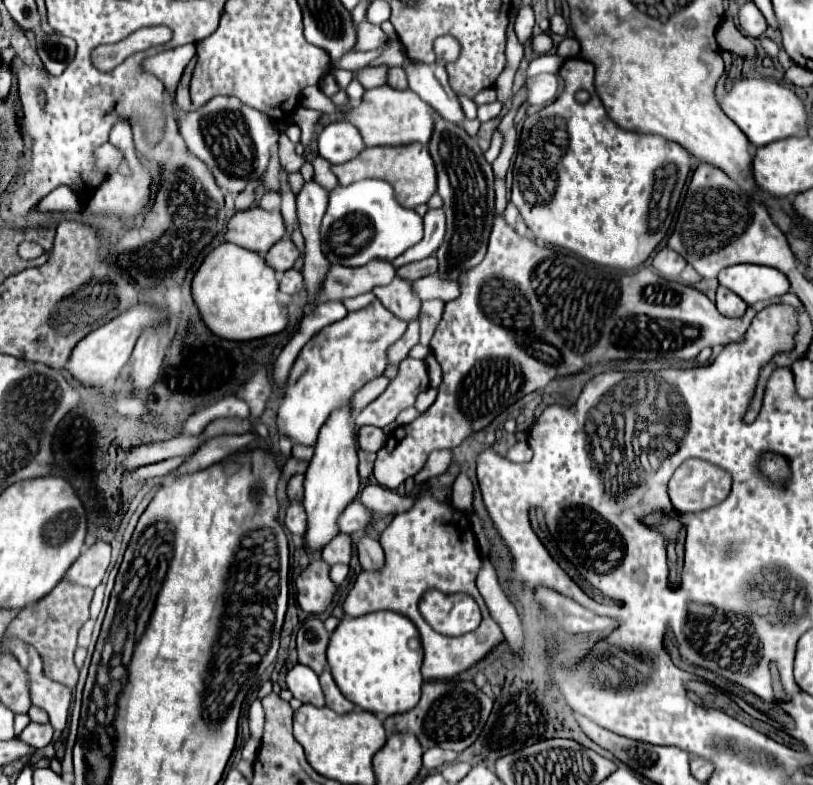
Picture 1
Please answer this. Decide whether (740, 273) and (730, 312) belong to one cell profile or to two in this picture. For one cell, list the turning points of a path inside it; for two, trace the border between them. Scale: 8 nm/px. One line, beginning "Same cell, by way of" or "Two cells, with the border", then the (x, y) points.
Two cells, with the border (720, 285), (724, 286), (725, 288), (729, 288), (729, 290), (732, 290), (735, 294), (737, 294), (737, 296), (740, 296), (748, 304), (748, 306)

